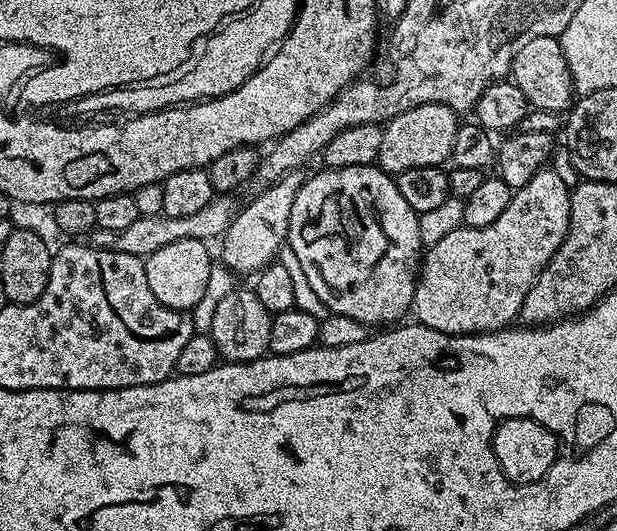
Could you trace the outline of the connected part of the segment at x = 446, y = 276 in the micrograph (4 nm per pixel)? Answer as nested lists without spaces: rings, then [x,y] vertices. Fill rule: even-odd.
[[[553,167],[541,169],[539,173],[532,175],[532,179],[528,179],[528,183],[524,183],[524,187],[511,192],[508,207],[504,207],[504,211],[501,213],[500,219],[496,219],[496,223],[488,223],[488,227],[480,227],[479,229],[469,227],[457,229],[452,231],[452,235],[444,235],[444,239],[440,239],[440,243],[429,246],[421,258],[418,283],[414,286],[412,313],[413,316],[418,316],[415,317],[417,324],[424,327],[432,327],[432,331],[444,331],[452,335],[460,335],[461,333],[495,333],[498,329],[507,328],[513,322],[510,320],[515,320],[518,317],[520,307],[524,303],[524,295],[528,295],[532,283],[536,283],[536,279],[540,275],[542,268],[548,263],[548,259],[552,259],[552,255],[556,255],[560,243],[564,243],[564,235],[570,226],[570,191],[571,186],[569,184],[566,185],[565,179]]]

